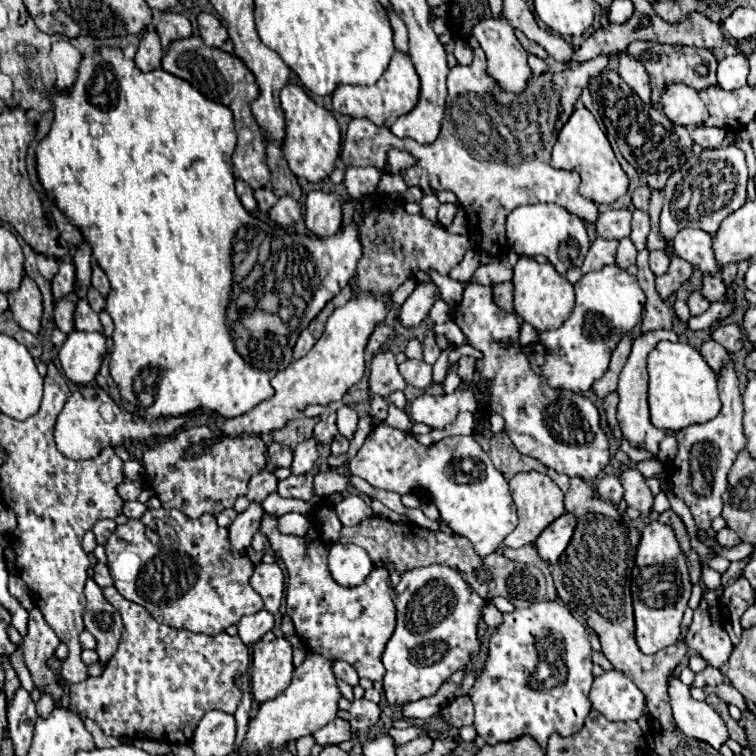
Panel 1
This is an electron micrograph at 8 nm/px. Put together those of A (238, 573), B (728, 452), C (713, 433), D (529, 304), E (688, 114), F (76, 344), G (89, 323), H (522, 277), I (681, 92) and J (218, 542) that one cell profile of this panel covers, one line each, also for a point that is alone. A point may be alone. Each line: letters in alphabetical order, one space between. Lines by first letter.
A J
B C
D H
E I
F
G

